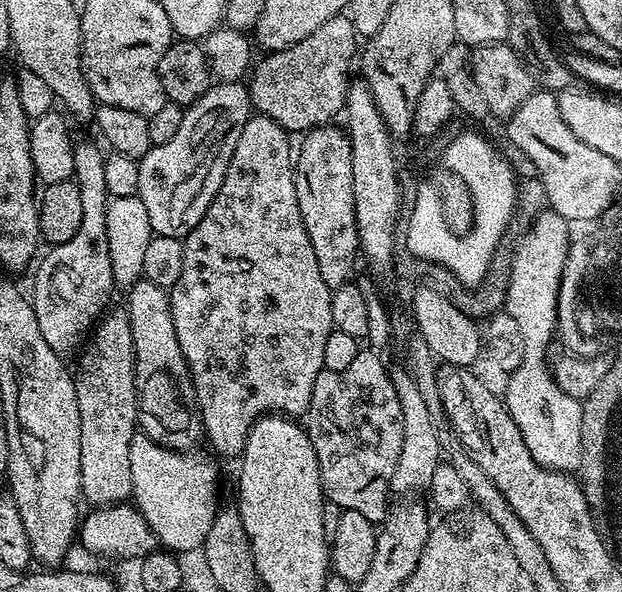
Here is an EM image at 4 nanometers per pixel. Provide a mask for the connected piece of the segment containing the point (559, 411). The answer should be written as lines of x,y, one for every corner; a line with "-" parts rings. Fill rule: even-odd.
553,209
538,213
532,228
517,242
513,263
507,277
509,287
503,310
519,326
525,341
522,363
511,373
510,383
503,395
505,407
511,412
523,440
539,465
548,470
573,472
581,465
581,402
568,395
556,383
550,363
545,363
549,341
554,341
557,329
557,294
560,291
564,264
568,258
571,239
570,223

